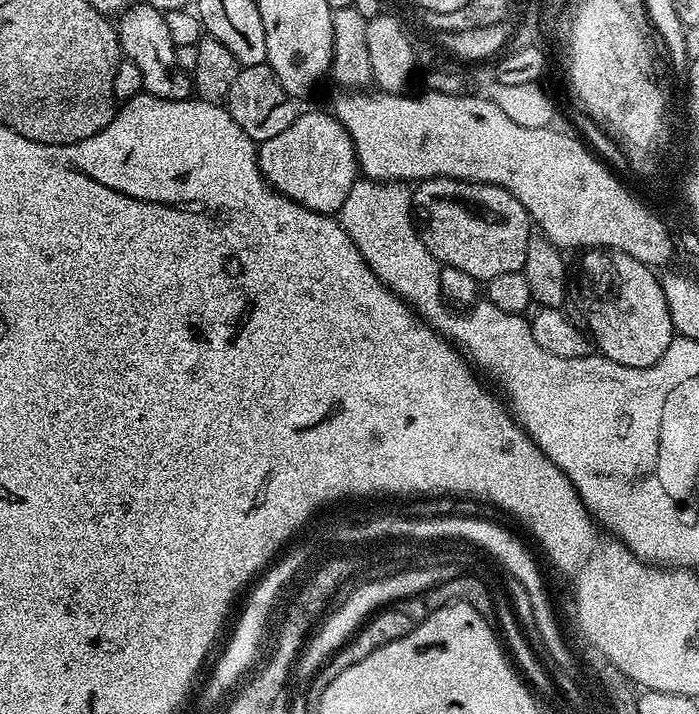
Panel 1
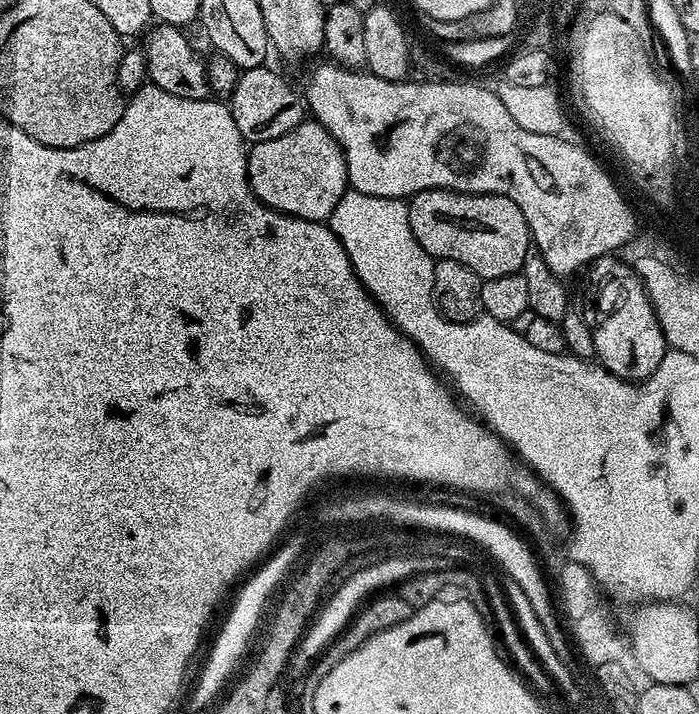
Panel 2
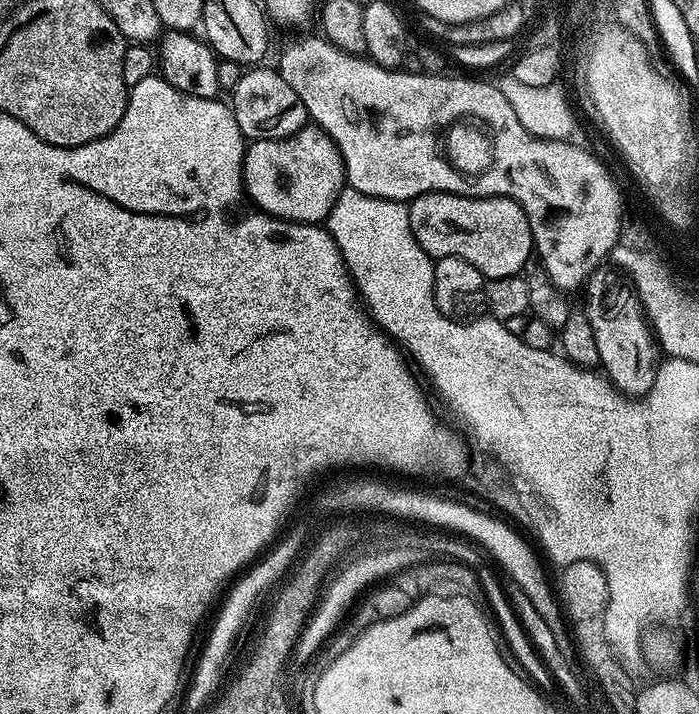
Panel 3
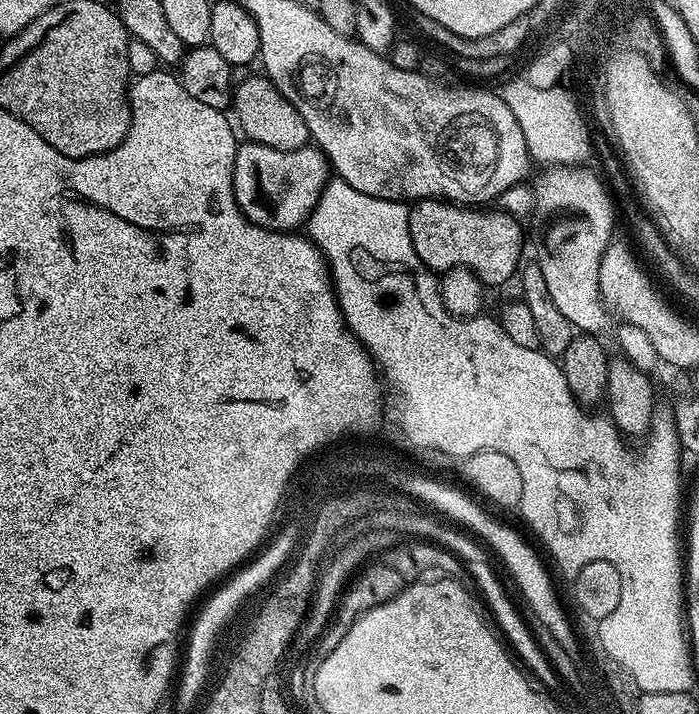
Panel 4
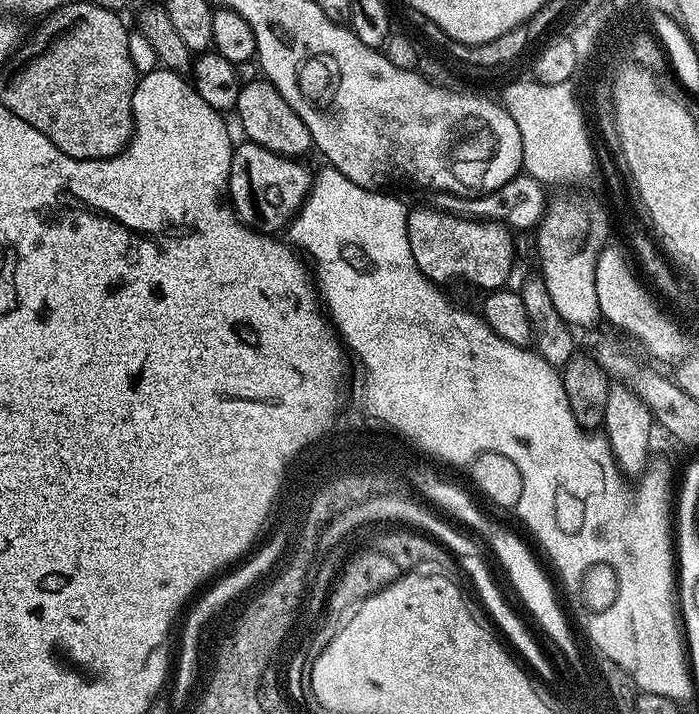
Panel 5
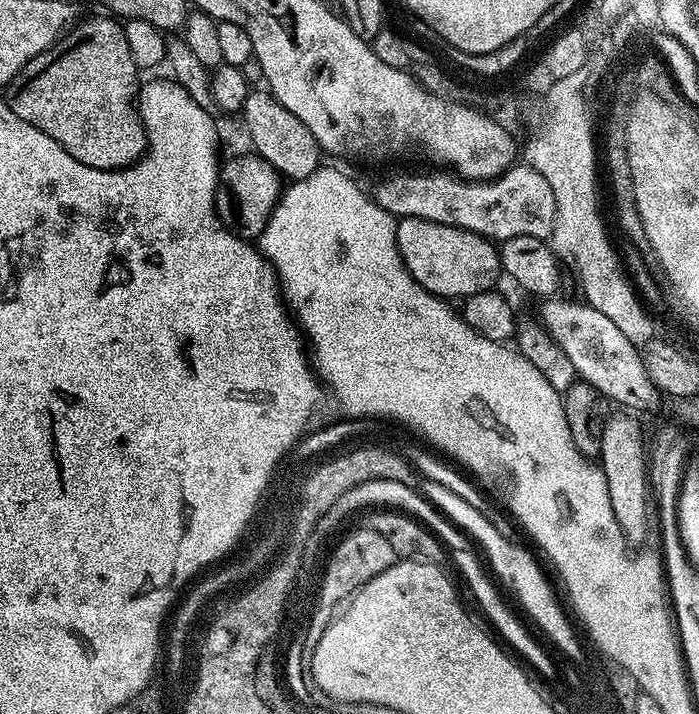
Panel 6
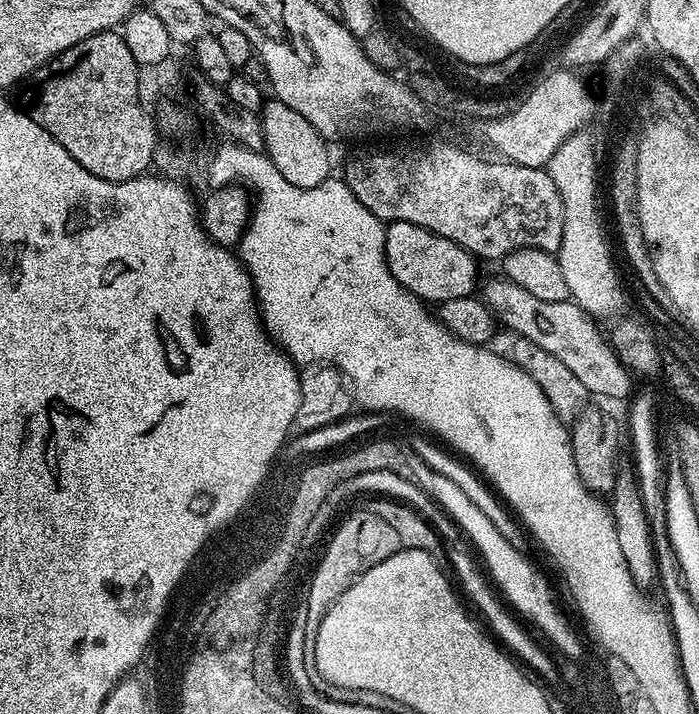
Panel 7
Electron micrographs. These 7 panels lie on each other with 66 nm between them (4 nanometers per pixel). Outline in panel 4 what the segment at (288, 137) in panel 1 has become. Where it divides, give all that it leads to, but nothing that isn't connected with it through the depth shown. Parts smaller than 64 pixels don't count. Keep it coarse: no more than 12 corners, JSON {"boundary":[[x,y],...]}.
{"boundary":[[237,143],[232,185],[259,228],[292,232],[330,179],[315,146]]}

